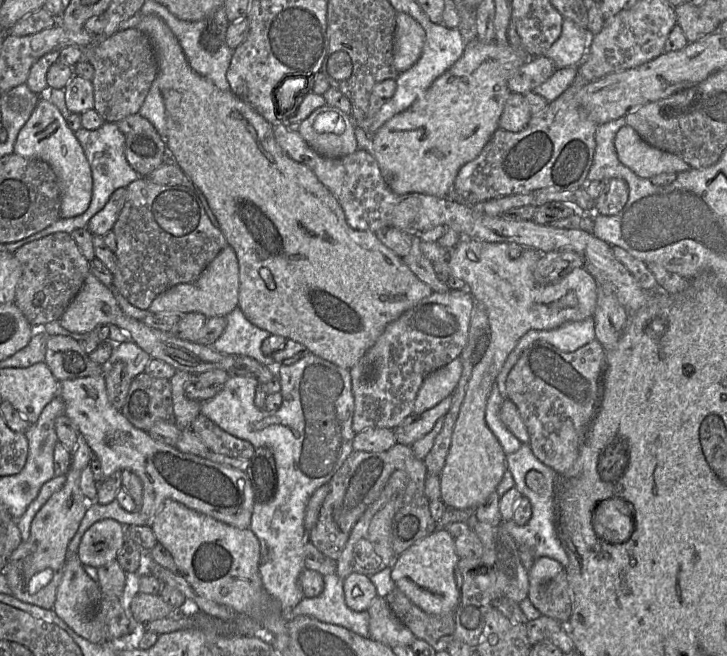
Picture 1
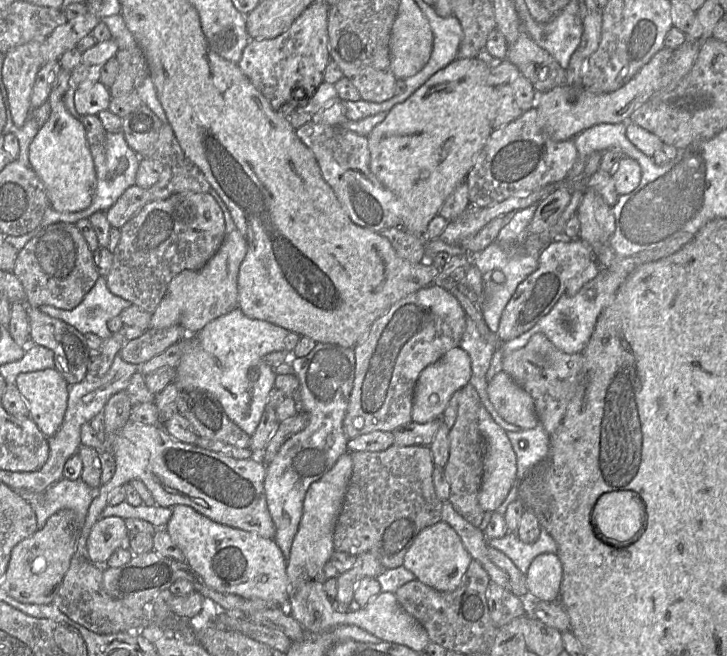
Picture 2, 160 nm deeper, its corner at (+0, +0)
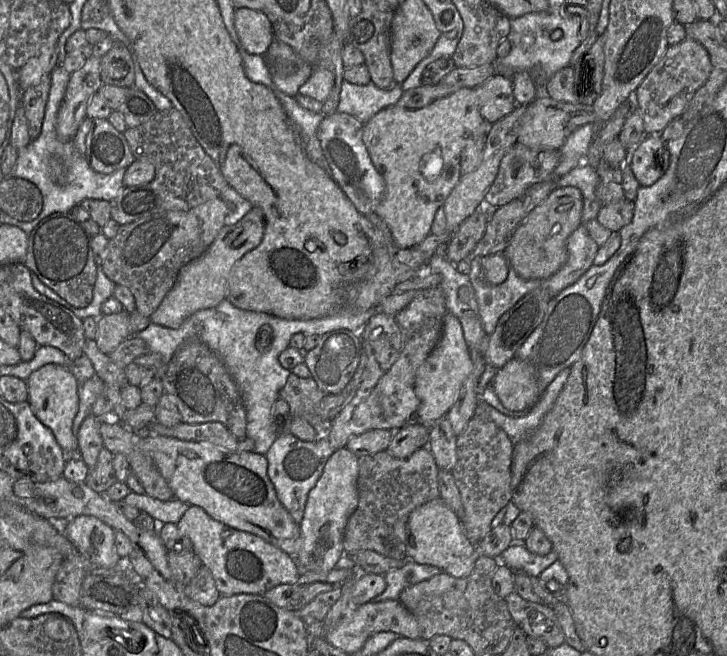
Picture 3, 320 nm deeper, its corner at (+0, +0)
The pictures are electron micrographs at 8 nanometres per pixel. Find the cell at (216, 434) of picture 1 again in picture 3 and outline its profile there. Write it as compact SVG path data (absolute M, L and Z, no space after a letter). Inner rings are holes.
M193 340L181 344L169 361L161 379L164 393L177 406L182 422L220 422L238 439L247 437L246 410L241 393L222 360L204 343Z

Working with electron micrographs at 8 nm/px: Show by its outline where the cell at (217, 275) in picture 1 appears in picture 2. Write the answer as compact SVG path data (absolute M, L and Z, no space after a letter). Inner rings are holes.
M237 230L225 236L214 256L198 271L184 270L170 282L165 296L151 317L151 328L182 326L194 335L214 319L238 307L238 273L247 253L247 242Z

